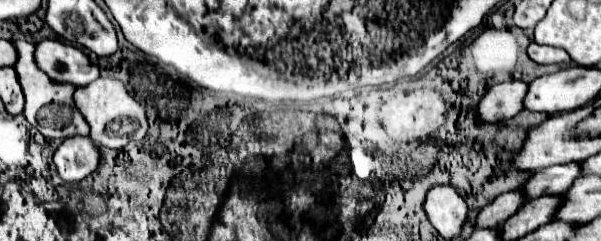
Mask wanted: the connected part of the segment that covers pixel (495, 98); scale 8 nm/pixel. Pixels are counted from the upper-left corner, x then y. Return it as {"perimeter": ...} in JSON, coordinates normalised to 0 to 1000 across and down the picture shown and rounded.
{"perimeter":[[[872,336],[829,344],[815,361],[802,402],[802,419],[795,427],[795,485],[815,510],[849,494],[872,452],[875,386],[879,386],[879,344]]]}

